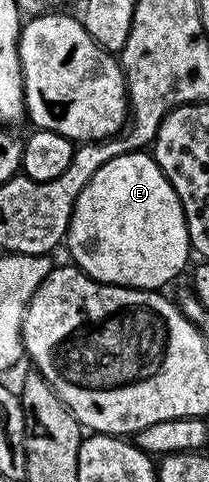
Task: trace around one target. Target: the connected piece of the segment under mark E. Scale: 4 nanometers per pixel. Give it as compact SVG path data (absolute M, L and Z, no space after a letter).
M145 150L126 151L120 157L112 157L108 165L100 165L100 169L92 173L88 185L84 185L80 197L76 197L64 243L65 246L70 246L73 266L79 267L85 275L90 275L101 283L111 283L113 287L137 287L140 291L162 289L192 259L180 197L176 197L176 189L172 189L168 177L164 177L153 154Z

